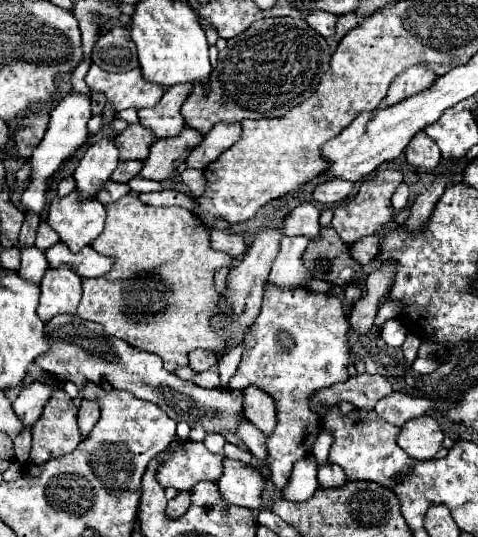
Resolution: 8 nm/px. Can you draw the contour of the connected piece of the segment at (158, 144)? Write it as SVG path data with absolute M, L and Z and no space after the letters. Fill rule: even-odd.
M185 126L173 138L155 140L151 144L151 154L143 162L143 170L139 174L143 178L157 180L157 182L165 180L171 172L175 172L175 168L181 162L187 160L187 156L191 154L191 150L195 146L199 146L201 140L203 140L203 134L199 134L199 130L191 130L189 126Z

